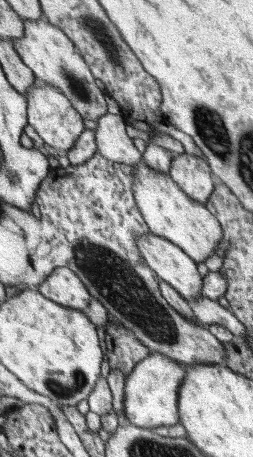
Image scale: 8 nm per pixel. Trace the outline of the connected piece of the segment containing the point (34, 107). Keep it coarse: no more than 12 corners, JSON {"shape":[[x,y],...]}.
{"shape":[[37,79],[29,124],[59,153],[72,150],[83,117],[57,86]]}

